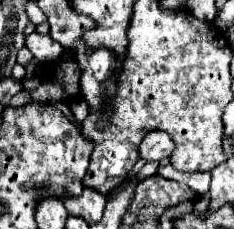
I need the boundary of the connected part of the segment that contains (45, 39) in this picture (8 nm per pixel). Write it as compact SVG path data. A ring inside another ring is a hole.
M31 33L25 39L25 47L33 53L33 57L41 63L51 63L55 59L59 59L59 55L63 55L63 47L53 41L49 35L39 35L39 33Z

